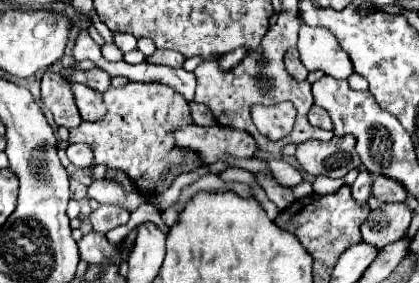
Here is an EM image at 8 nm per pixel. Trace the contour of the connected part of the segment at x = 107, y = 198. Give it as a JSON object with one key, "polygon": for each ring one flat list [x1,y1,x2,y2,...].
{"polygon":[[107,178,95,180,91,186,87,186,87,194,89,194,91,198,95,198,97,202,101,202,101,204,129,206,129,212,133,212,133,210,143,202,143,198,141,198,139,192,127,194,127,192,123,192,123,188,121,188,117,182,107,180]]}

